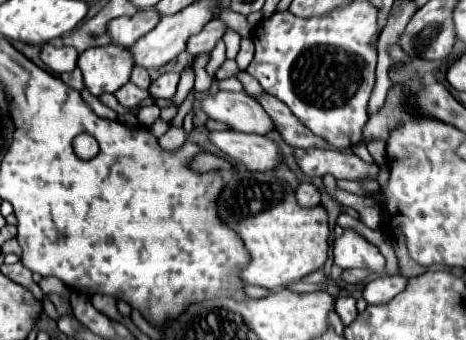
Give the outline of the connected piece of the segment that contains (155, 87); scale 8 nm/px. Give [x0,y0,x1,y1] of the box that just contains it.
[148,73,180,99]

